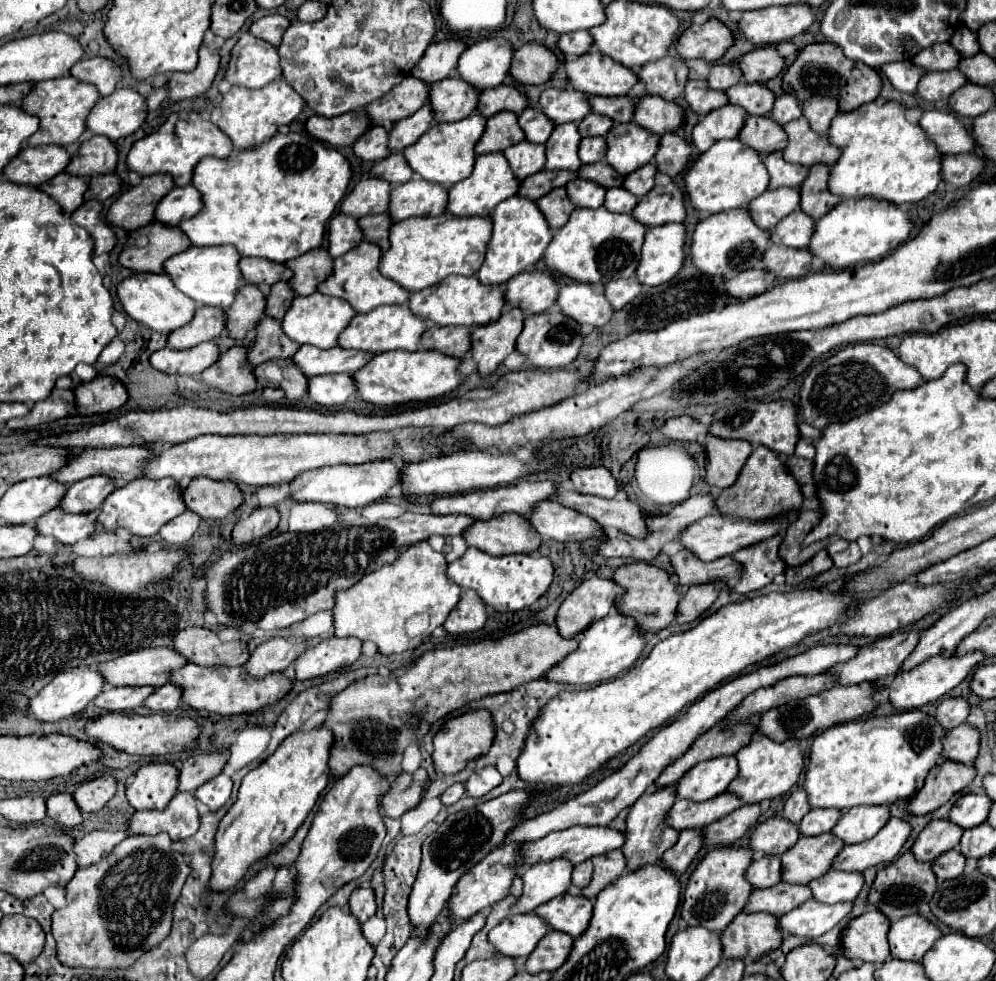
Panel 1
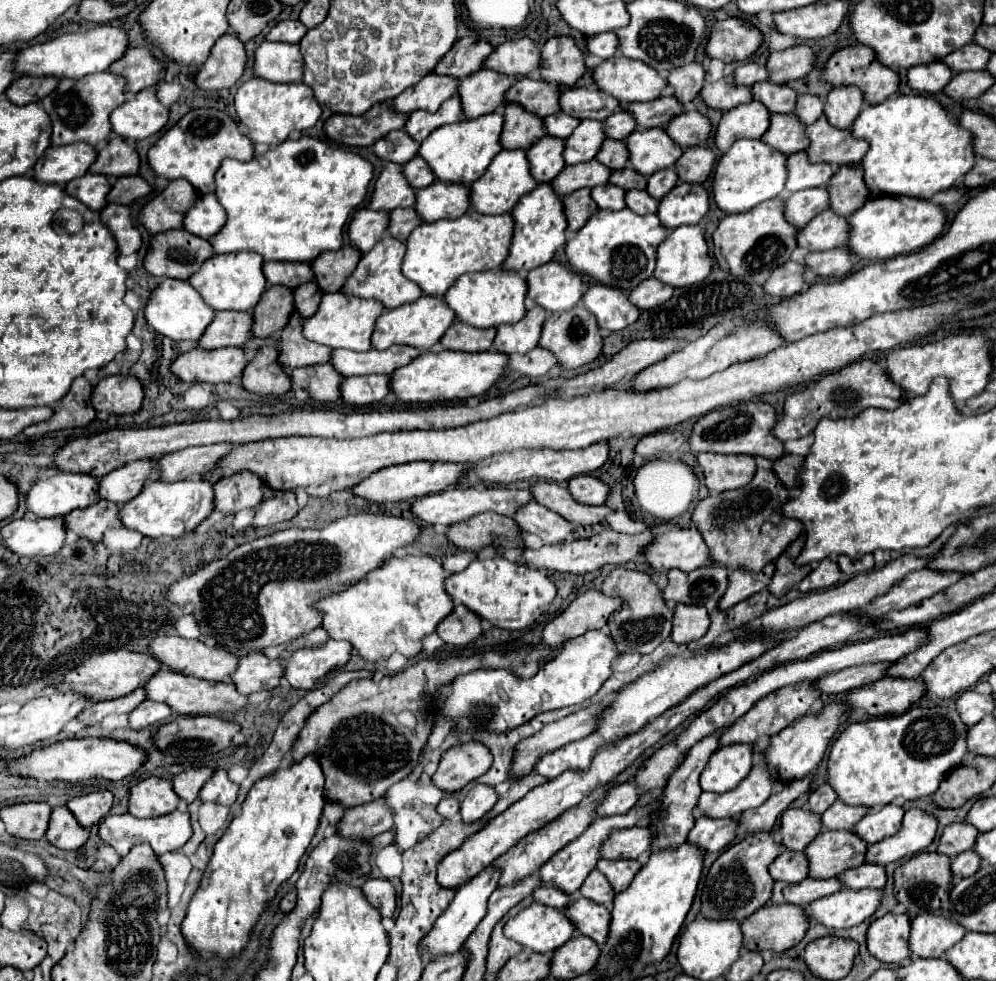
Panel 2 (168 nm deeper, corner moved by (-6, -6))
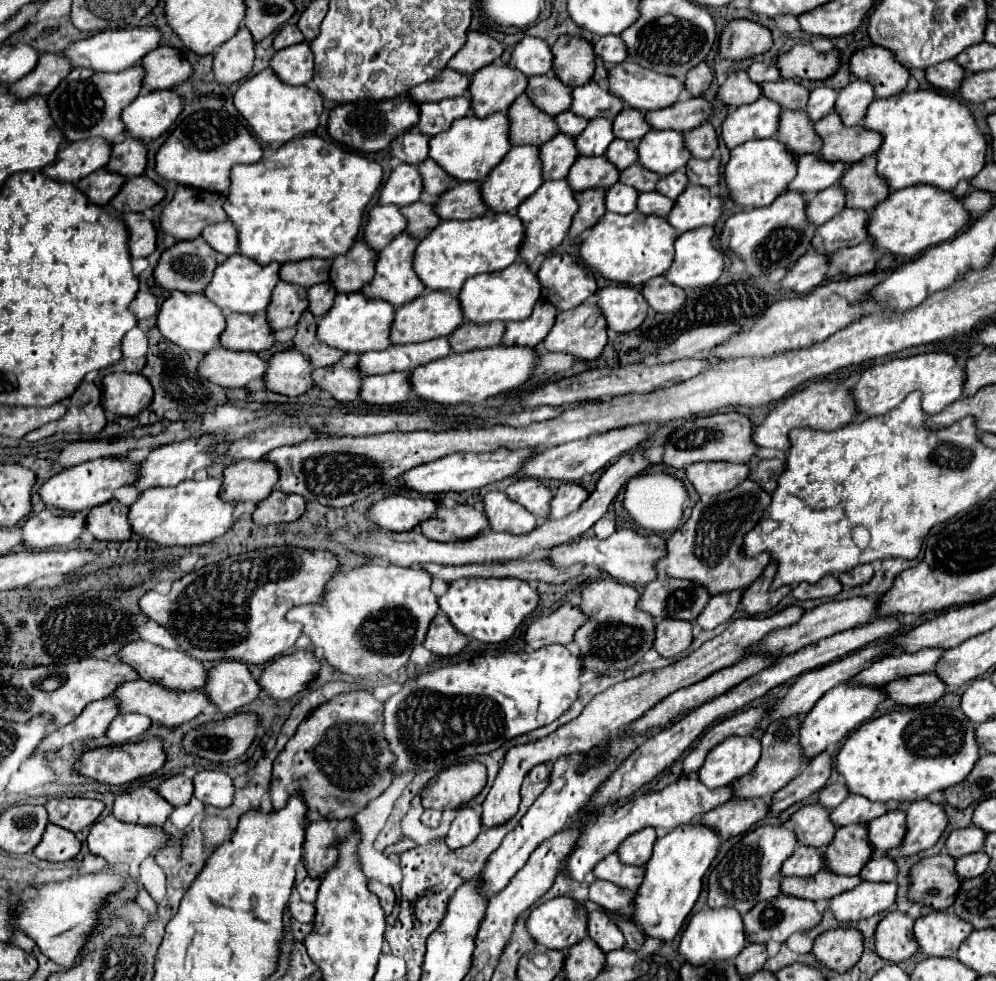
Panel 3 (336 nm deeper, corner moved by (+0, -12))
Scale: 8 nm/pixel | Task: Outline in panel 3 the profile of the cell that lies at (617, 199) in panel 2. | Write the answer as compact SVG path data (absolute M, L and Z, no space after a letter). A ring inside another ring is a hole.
M618 182L606 192L606 208L616 214L630 214L636 210L636 198L638 192L634 188Z

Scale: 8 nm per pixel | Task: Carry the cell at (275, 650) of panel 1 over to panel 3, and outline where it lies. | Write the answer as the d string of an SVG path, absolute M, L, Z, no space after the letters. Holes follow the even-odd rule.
M228 660L208 670L204 686L210 702L222 714L232 714L238 708L254 702L260 694L258 682L252 678L244 662Z

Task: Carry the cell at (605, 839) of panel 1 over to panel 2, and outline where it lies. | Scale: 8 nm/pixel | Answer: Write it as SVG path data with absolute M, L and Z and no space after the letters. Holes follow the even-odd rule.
M634 826L610 832L610 836L600 846L600 858L638 858L642 852L648 850L650 840L652 832L648 826Z

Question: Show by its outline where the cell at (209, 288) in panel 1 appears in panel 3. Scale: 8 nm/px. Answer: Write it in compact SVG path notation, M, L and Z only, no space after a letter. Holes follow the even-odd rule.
M244 254L228 256L222 266L214 272L212 282L208 284L208 290L204 294L216 302L224 312L244 312L244 314L256 314L264 312L270 304L270 296L274 286L280 282L280 264L272 262L268 266L260 266L258 262L252 262L252 258Z

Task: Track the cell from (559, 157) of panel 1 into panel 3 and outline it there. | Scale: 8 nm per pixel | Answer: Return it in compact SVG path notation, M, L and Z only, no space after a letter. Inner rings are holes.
M594 118L586 126L586 130L576 136L576 148L582 156L602 156L606 154L612 140L614 140L612 120Z

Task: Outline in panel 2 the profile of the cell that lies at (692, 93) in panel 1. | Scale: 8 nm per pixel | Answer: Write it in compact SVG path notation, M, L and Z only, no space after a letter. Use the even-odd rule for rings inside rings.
M732 76L720 78L718 82L712 82L712 84L706 82L702 86L700 98L706 102L708 108L714 108L714 110L720 110L720 112L726 112L726 110L730 110L738 104L752 100L750 86L736 86Z

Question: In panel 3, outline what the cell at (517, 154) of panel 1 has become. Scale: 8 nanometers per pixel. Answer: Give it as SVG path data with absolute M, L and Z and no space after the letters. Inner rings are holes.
M558 134L540 146L540 158L544 164L544 180L566 178L578 158L576 140L568 134Z

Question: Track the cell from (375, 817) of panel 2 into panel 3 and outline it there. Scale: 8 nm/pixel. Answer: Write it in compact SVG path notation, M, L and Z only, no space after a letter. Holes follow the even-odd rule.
M320 820L306 828L304 840L304 866L312 878L324 878L324 874L338 860L338 842L344 834L350 834L354 820Z

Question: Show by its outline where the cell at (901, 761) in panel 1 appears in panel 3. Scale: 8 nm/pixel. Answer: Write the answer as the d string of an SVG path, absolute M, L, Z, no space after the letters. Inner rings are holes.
M918 706L904 712L894 710L858 726L840 748L836 768L852 794L862 794L872 802L928 798L928 794L946 790L970 774L980 758L974 730L976 724L960 708Z

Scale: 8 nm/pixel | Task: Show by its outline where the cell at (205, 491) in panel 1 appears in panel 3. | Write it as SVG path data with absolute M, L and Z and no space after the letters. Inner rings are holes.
M262 458L256 462L232 462L224 470L222 498L230 502L260 502L270 496L278 478L276 466Z

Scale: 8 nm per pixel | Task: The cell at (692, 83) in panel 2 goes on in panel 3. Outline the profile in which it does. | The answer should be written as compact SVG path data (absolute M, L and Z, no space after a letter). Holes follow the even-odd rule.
M700 62L686 76L686 90L690 90L692 96L700 96L710 88L710 84L712 84L712 70L706 62Z

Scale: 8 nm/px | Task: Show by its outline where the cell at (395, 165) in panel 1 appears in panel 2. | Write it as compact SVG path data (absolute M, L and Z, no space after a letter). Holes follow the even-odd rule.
M414 156L414 160L406 162L402 166L402 174L406 176L406 180L414 190L426 188L428 184L434 182L434 174L430 172L430 168L426 168L426 162L420 156Z

